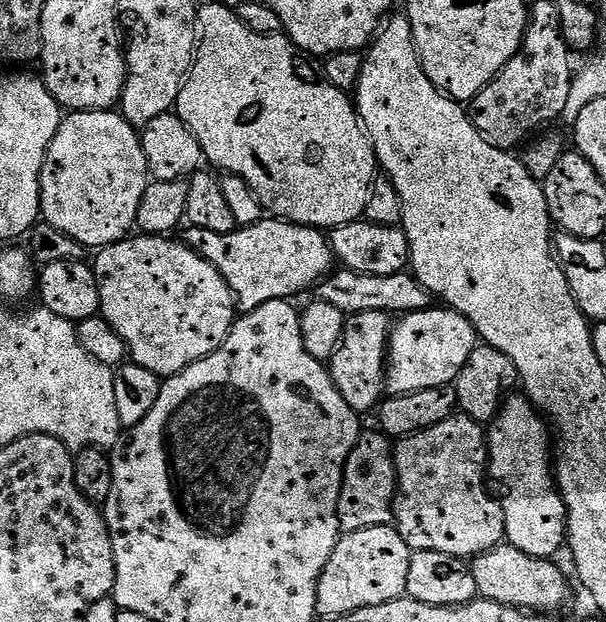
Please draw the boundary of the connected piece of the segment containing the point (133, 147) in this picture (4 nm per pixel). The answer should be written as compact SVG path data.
M95 109L73 111L62 120L55 139L45 156L41 172L41 217L44 224L71 235L86 250L100 251L106 245L125 240L134 232L139 211L139 199L147 191L151 178L147 155L143 155L141 134L117 111Z

